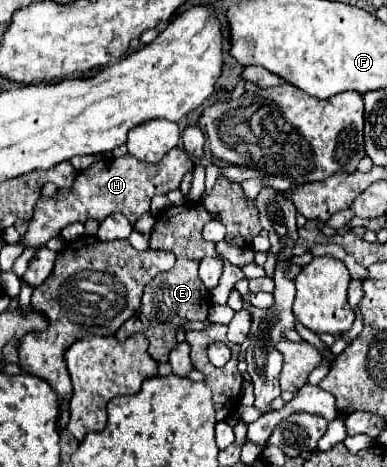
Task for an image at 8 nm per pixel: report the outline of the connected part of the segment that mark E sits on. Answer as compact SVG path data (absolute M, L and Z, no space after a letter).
M183 203L179 207L165 209L157 215L157 223L151 231L149 247L151 249L171 249L171 251L175 251L175 257L177 257L177 263L173 269L153 277L145 285L145 293L141 297L141 307L137 311L137 319L143 323L143 335L149 341L149 355L157 363L167 363L169 351L173 349L173 345L177 345L175 331L167 323L167 321L171 321L171 317L177 317L177 329L183 325L185 319L189 319L189 321L205 321L207 319L211 301L209 301L209 291L205 291L203 281L197 275L197 267L199 267L199 261L207 253L215 251L215 243L205 241L201 235L205 223L209 223L215 217L217 215L209 213L201 203Z

